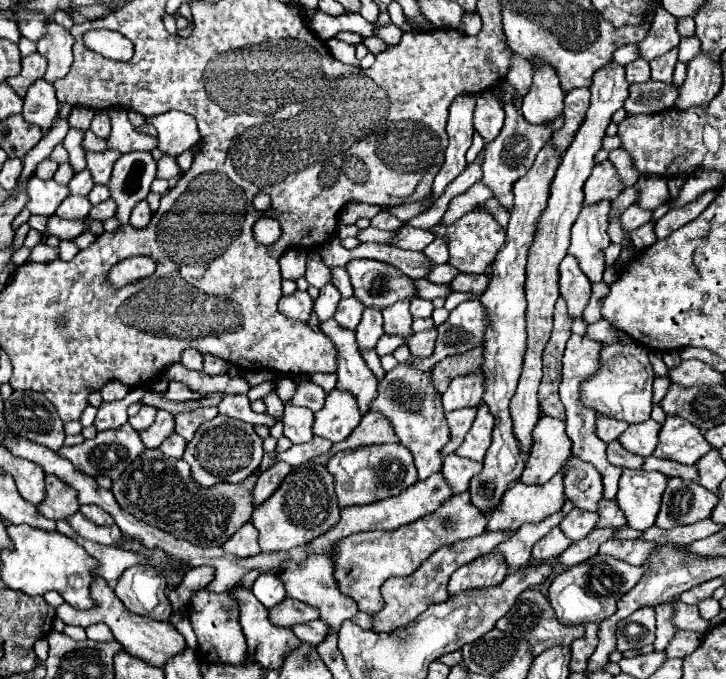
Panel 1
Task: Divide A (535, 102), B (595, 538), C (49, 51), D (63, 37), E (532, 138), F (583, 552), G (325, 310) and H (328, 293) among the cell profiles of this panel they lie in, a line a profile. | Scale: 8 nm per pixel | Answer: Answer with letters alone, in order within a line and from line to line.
A
B F
C D
E
G H

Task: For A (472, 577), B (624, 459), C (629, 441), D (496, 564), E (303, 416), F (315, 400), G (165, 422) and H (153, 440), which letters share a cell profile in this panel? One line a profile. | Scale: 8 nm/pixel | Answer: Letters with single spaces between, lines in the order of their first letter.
A D
B
C
E
F
G H

